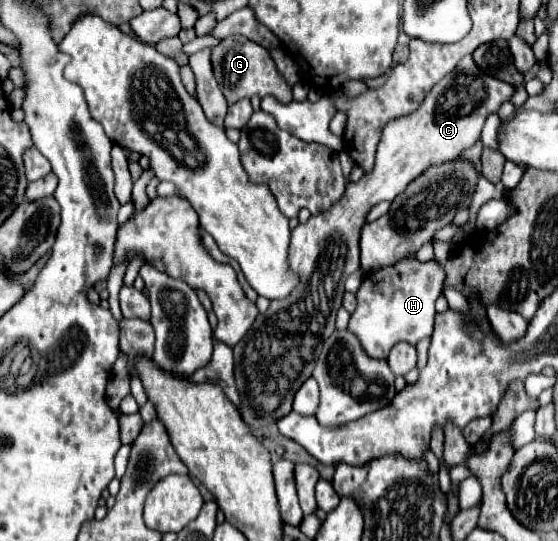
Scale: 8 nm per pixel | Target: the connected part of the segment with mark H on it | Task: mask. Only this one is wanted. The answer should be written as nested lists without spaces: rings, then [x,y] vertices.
[[[405,257],[387,269],[379,269],[367,275],[357,291],[357,309],[351,315],[349,329],[359,337],[367,355],[387,359],[391,347],[399,341],[417,345],[423,337],[433,333],[435,301],[443,293],[445,273],[443,267],[431,259],[421,263],[413,257]]]

